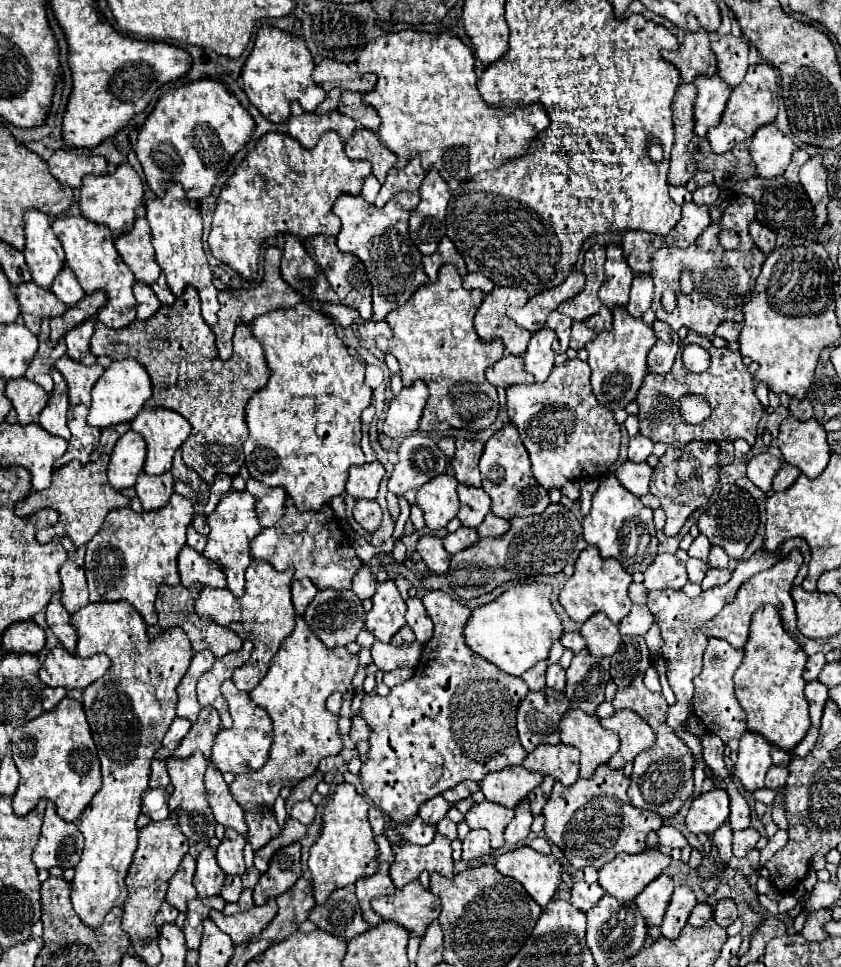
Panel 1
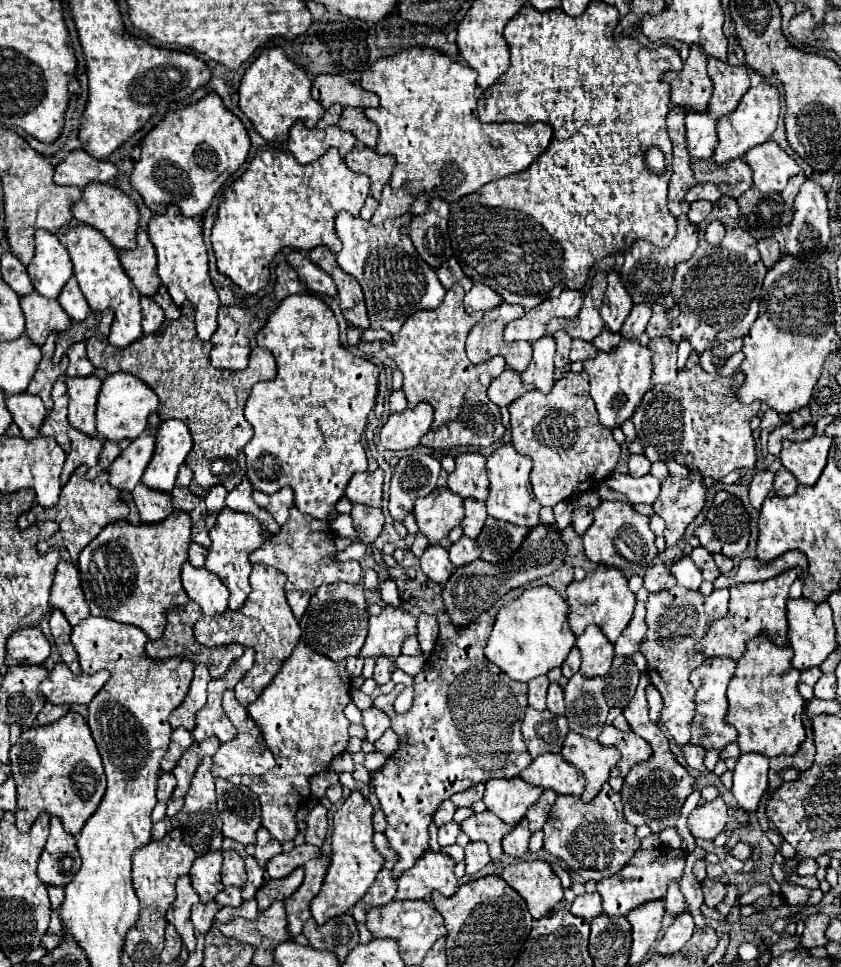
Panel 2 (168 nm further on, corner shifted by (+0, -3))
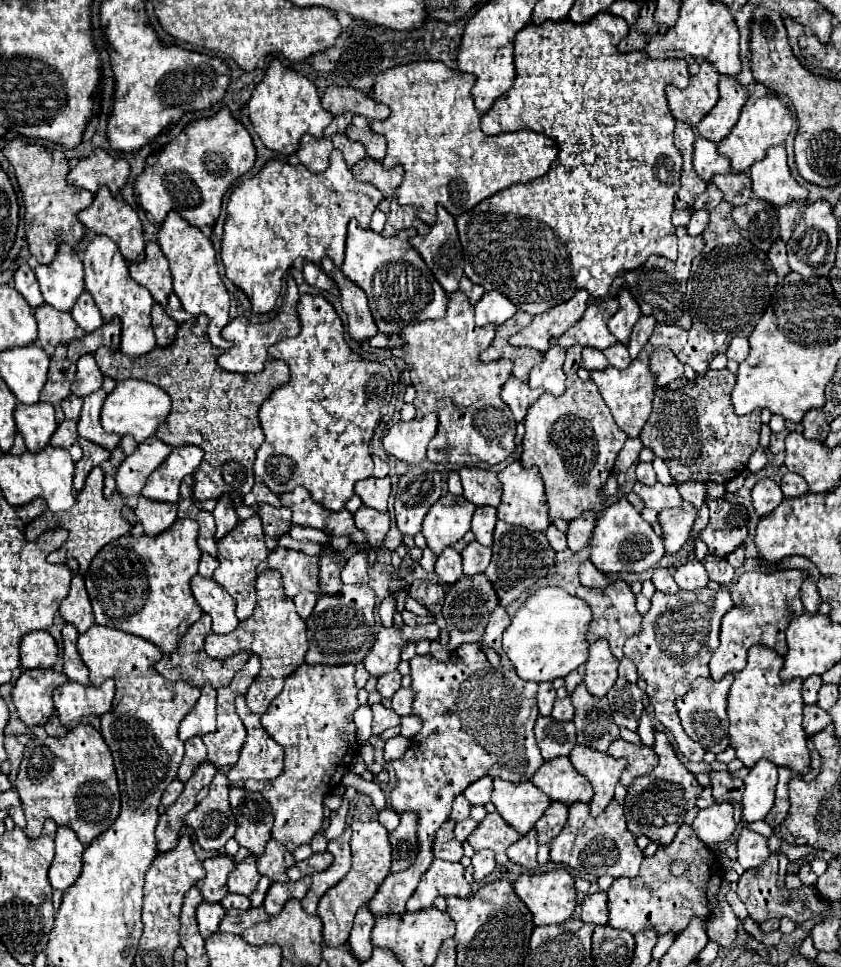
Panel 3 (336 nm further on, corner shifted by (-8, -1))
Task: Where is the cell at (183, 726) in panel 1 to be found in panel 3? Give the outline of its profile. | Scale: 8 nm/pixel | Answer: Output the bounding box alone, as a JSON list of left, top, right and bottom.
[177,737,207,783]

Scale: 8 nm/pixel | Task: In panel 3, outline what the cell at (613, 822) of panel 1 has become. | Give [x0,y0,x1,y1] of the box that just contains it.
[551,799,643,877]

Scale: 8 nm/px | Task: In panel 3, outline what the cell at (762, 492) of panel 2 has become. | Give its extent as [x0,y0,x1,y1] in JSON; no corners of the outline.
[751,477,783,517]

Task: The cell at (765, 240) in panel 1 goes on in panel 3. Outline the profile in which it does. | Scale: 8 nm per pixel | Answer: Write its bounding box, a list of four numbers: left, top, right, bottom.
[767,239,791,277]

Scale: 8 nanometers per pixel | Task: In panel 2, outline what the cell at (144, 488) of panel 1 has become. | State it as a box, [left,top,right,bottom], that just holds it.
[133,483,173,523]

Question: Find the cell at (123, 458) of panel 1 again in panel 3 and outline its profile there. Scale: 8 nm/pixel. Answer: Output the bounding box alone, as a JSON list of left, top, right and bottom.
[117,437,171,497]

